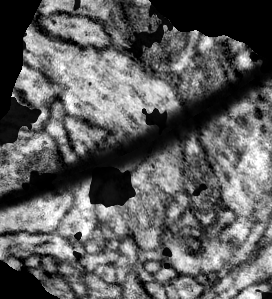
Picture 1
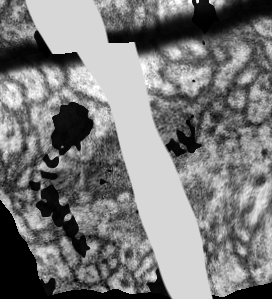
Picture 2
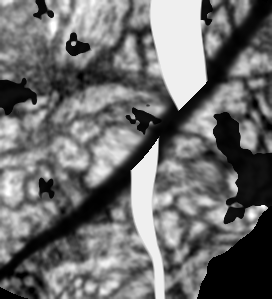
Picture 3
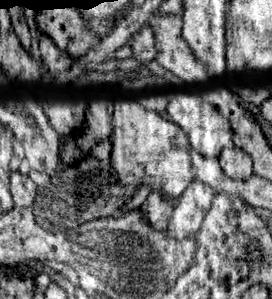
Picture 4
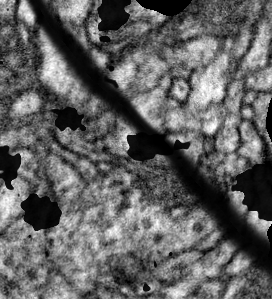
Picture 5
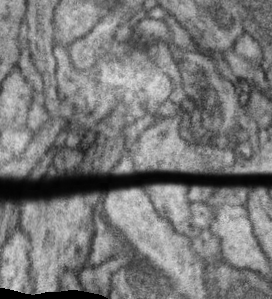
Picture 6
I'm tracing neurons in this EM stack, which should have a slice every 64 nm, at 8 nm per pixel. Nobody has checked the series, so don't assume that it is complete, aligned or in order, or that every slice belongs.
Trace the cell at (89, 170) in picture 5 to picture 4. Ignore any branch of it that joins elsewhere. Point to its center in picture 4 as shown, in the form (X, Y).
(158, 213)

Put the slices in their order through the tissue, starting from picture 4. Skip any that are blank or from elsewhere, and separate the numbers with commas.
4, 3, 2, 5, 1, 6

